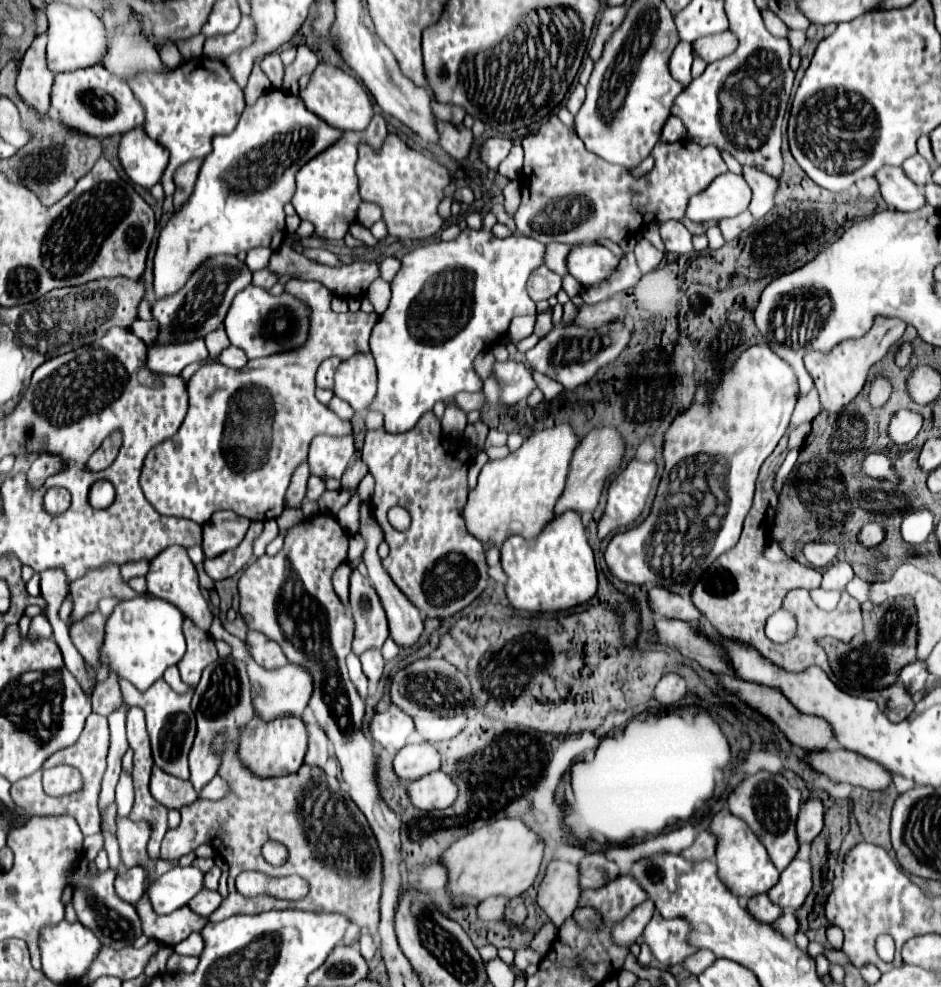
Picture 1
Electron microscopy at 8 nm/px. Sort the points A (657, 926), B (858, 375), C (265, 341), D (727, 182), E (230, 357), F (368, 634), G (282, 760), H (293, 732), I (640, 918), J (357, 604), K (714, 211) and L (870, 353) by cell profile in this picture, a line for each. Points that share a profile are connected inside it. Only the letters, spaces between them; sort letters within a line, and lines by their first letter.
A
B L
C
D K
E
F J
G H
I

